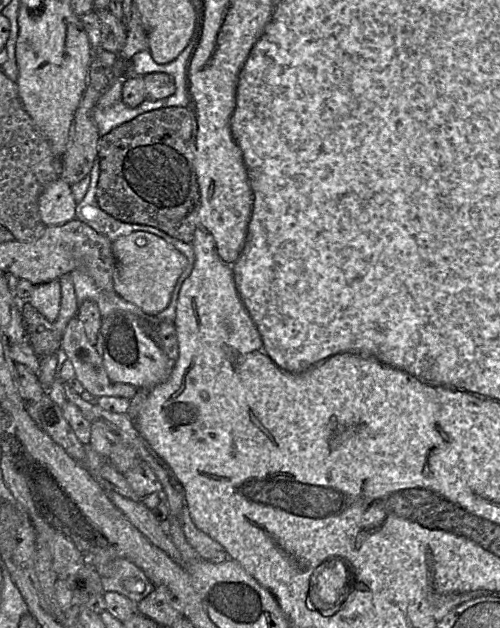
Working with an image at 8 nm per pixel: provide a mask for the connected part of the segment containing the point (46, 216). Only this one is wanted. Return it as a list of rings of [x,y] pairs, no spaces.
[[[61,177],[50,183],[39,199],[39,213],[45,226],[63,225],[76,219],[76,207],[71,186]]]

